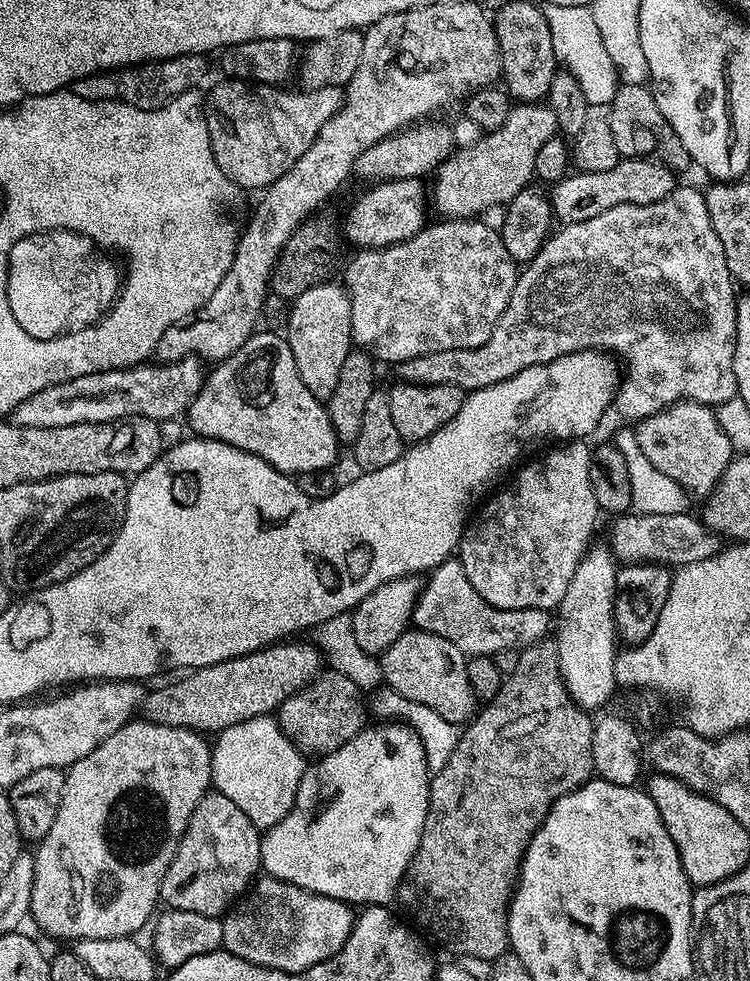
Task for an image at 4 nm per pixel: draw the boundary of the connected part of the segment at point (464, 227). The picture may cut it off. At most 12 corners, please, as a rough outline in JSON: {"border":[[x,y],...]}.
{"border":[[444,218],[345,266],[351,338],[395,366],[487,342],[518,264]]}

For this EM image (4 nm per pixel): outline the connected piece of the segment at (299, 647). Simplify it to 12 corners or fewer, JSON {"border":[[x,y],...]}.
{"border":[[277,642],[145,691],[141,717],[215,734],[321,674]]}

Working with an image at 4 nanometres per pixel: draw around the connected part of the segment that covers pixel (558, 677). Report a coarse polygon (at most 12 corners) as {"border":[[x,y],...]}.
{"border":[[555,643],[519,649],[431,777],[404,907],[509,951],[520,864],[593,779]]}

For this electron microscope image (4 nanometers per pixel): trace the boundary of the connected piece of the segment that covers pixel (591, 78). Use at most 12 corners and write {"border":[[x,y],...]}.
{"border":[[591,7],[542,11],[556,59],[585,99],[611,104],[618,77]]}

